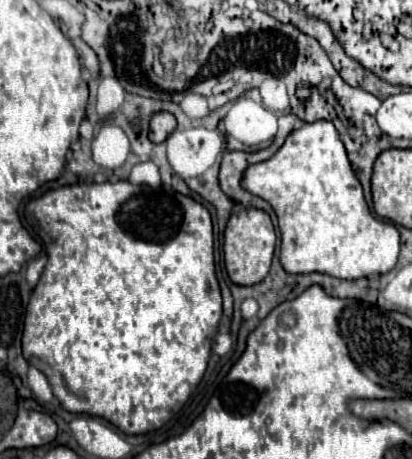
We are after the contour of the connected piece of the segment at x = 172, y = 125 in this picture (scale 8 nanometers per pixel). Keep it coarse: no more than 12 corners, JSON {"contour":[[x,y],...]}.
{"contour":[[157,113],[149,123],[149,139],[163,143],[177,129],[171,113]]}

